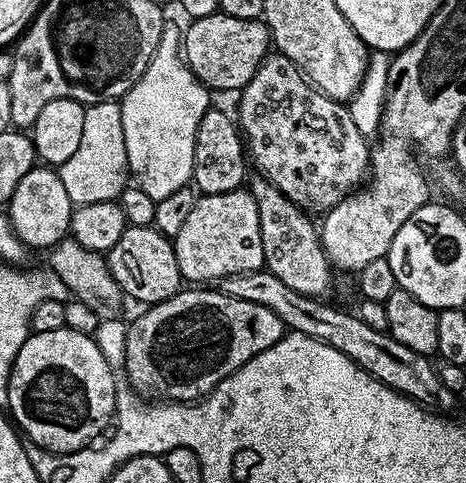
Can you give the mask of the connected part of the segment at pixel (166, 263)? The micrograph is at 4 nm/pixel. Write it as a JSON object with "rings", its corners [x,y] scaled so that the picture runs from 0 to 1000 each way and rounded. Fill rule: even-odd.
{"rings":[[[275,468],[266,484],[258,484],[249,509],[240,509],[225,542],[253,588],[255,607],[270,611],[273,605],[283,619],[298,621],[305,634],[341,629],[393,602],[395,582],[386,551],[378,551],[373,499],[328,468]]]}

